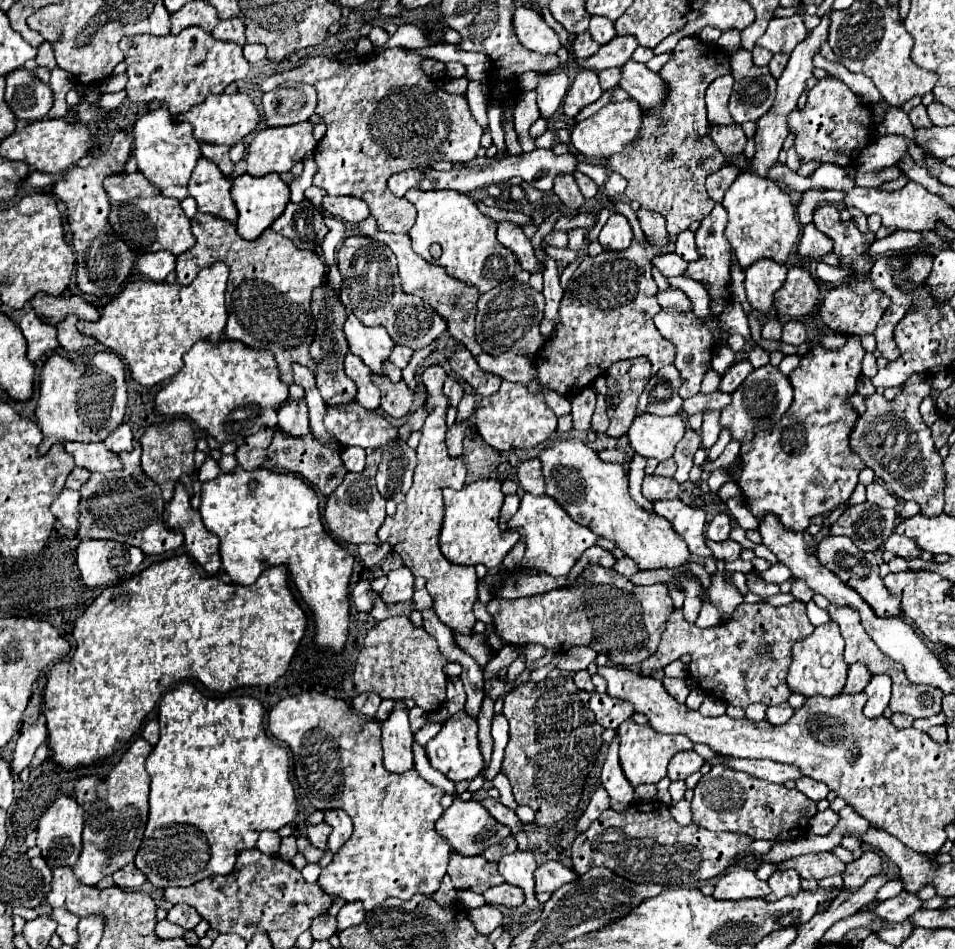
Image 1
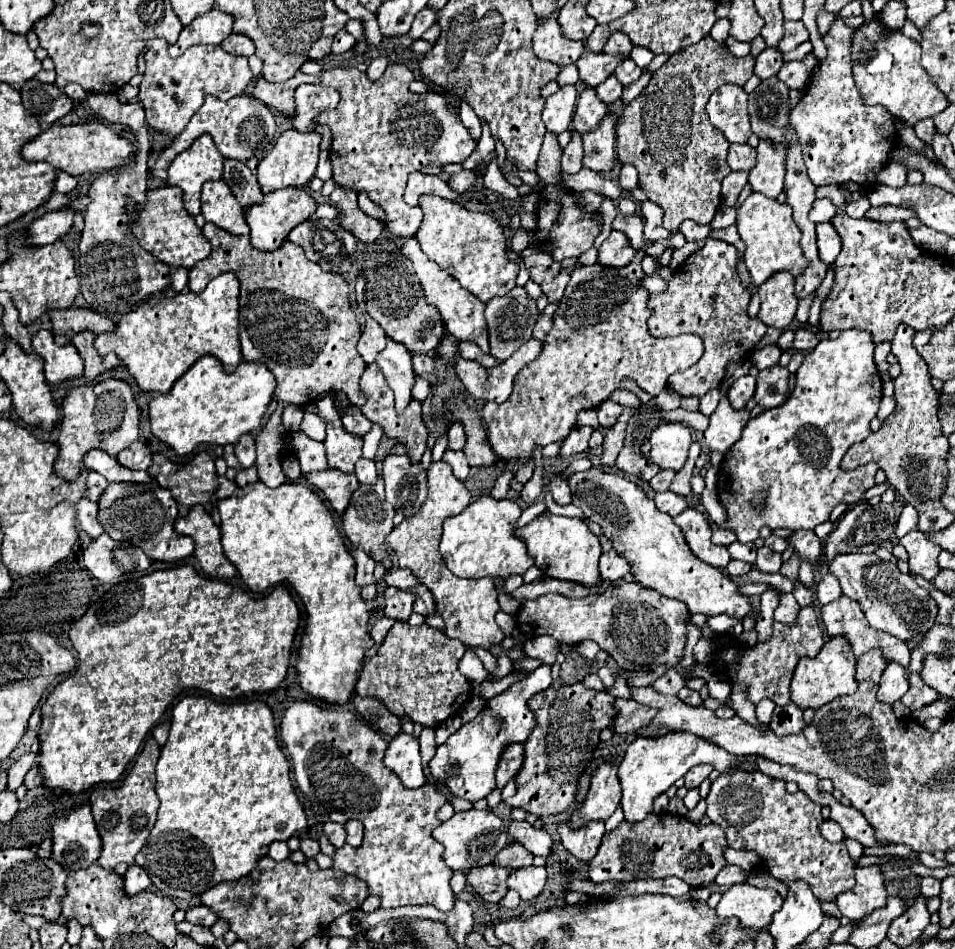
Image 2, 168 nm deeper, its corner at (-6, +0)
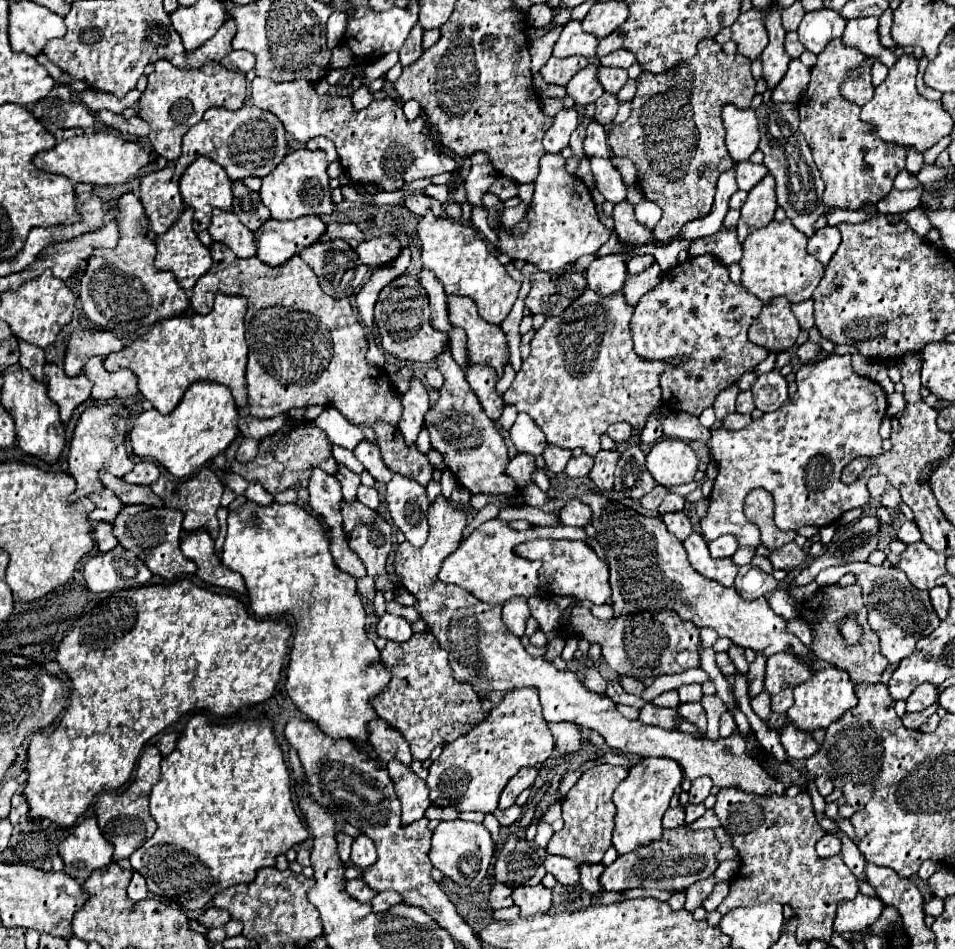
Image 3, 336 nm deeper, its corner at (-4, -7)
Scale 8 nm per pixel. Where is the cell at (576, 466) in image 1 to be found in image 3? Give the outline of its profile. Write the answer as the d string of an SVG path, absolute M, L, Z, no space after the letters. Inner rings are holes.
M579 485L575 497L593 511L591 525L595 527L597 541L605 549L609 561L615 615L671 609L677 611L681 619L693 621L697 627L711 627L719 637L727 637L739 647L761 651L765 657L791 647L799 657L813 663L813 653L787 631L787 621L773 613L765 597L747 601L735 587L723 587L693 571L683 545L667 531L661 517L639 515L635 509L619 501L613 503L601 491L597 493L587 485Z

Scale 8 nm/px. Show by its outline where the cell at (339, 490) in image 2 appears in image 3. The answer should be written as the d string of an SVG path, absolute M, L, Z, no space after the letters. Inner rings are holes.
M341 501L341 515L343 515L343 529L349 533L357 523L365 523L365 525L371 525L373 523L373 517L375 513L361 505L359 501L353 501L353 503L347 503L347 501Z

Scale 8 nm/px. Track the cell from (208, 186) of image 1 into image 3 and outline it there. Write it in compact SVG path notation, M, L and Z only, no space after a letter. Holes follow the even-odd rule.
M213 209L213 217L207 231L213 241L225 243L237 257L253 257L257 251L253 233L235 217L233 211Z

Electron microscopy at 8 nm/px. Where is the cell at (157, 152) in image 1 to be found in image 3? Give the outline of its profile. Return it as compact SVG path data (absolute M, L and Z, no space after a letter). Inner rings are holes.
M197 157L197 161L185 169L179 189L185 205L195 209L193 229L197 233L209 227L213 207L231 209L231 181L225 169L209 157Z

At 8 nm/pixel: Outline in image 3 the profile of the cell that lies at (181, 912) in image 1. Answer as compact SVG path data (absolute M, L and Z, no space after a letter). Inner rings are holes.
M209 907L205 913L199 915L199 923L207 929L213 929L213 927L223 927L227 921L229 921L229 913L223 911L223 909L215 909L215 907Z

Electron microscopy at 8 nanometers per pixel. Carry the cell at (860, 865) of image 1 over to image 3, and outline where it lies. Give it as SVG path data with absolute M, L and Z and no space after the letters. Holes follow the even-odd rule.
M857 893L853 901L843 901L837 907L837 917L833 929L837 933L857 933L869 925L873 925L883 911L883 903L877 897L867 897Z

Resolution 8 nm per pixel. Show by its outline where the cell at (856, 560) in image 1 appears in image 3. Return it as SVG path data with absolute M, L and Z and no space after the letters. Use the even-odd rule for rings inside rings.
M847 563L839 567L829 567L821 571L815 581L819 587L833 585L837 579L841 579L845 573L855 575L855 583L861 587L865 609L867 609L867 621L869 627L877 633L881 641L881 653L889 659L891 665L899 665L901 659L905 659L909 653L913 653L917 641L921 637L927 637L939 627L939 617L929 601L929 591L919 591L917 587L909 585L909 579L905 573L901 573L895 567L883 567L883 565L871 565L871 563Z

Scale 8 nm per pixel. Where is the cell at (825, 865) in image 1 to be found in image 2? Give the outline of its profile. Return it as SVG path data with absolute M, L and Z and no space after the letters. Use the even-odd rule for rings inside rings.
M725 772L711 784L707 816L725 830L731 848L757 852L761 870L787 886L803 880L821 902L835 902L841 892L855 886L855 868L847 846L825 842L819 834L819 824L823 822L821 806L811 802L801 790L789 794L783 780L769 778L763 772Z

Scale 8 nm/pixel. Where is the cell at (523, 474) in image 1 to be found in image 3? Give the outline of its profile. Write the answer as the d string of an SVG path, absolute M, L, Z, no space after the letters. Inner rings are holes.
M575 497L569 499L559 511L559 521L563 525L583 527L585 523L589 523L589 519L591 519L591 509L585 503L581 503L579 499L575 499Z

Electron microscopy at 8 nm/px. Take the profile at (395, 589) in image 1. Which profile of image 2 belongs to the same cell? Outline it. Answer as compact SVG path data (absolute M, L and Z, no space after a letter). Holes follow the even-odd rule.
M399 590L395 596L387 598L385 600L385 616L387 618L393 618L393 620L401 620L401 622L407 622L409 616L413 614L413 594L409 594L407 590Z

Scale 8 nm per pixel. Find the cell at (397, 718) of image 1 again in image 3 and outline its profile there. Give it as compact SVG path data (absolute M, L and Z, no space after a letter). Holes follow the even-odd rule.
M397 759L387 765L387 771L395 783L395 793L401 801L403 825L421 819L425 815L425 809L429 807L429 787L425 785L425 781L419 779L409 765L401 765L401 761Z

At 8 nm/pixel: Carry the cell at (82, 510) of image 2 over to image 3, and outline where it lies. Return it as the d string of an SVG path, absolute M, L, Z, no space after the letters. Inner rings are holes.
M99 521L95 523L95 529L93 529L93 539L97 541L97 547L101 553L113 549L117 545L117 539L113 537L113 531L111 531L111 525L105 523L105 521Z

